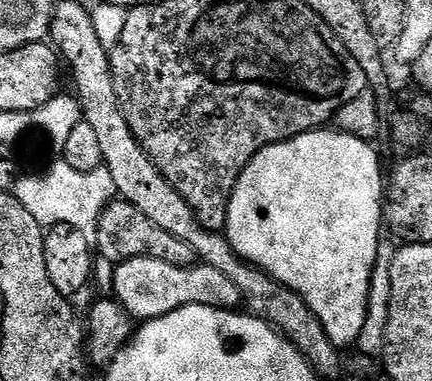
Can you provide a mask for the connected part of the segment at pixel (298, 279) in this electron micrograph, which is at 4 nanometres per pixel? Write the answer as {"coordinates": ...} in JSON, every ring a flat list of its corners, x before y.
{"coordinates":[[336,130,304,132,302,136,285,140,282,144,267,146,262,152,257,153,254,160,243,170,229,199,229,213,223,229,229,244,241,255,242,260,254,264,256,268,262,268,268,276,275,278,283,286,295,290,295,294,299,294,299,298,303,298,303,302,311,306,315,318,323,322,323,330,327,330,327,338,331,338,333,345,342,350,348,350,365,332,365,323,369,320,369,291,373,288,373,267,377,264,377,251,381,248,383,201,387,195,387,184,383,176,381,180,381,160,373,147,370,141,360,140,351,134]]}

